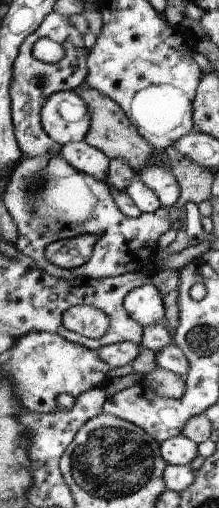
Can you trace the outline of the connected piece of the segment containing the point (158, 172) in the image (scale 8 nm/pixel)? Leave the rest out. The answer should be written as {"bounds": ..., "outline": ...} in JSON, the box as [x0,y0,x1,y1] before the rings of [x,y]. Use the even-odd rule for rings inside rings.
{"bounds":[138,164,181,208],"outline":[[[169,164],[149,165],[138,177],[155,192],[161,207],[170,208],[177,205],[181,193]]]}

